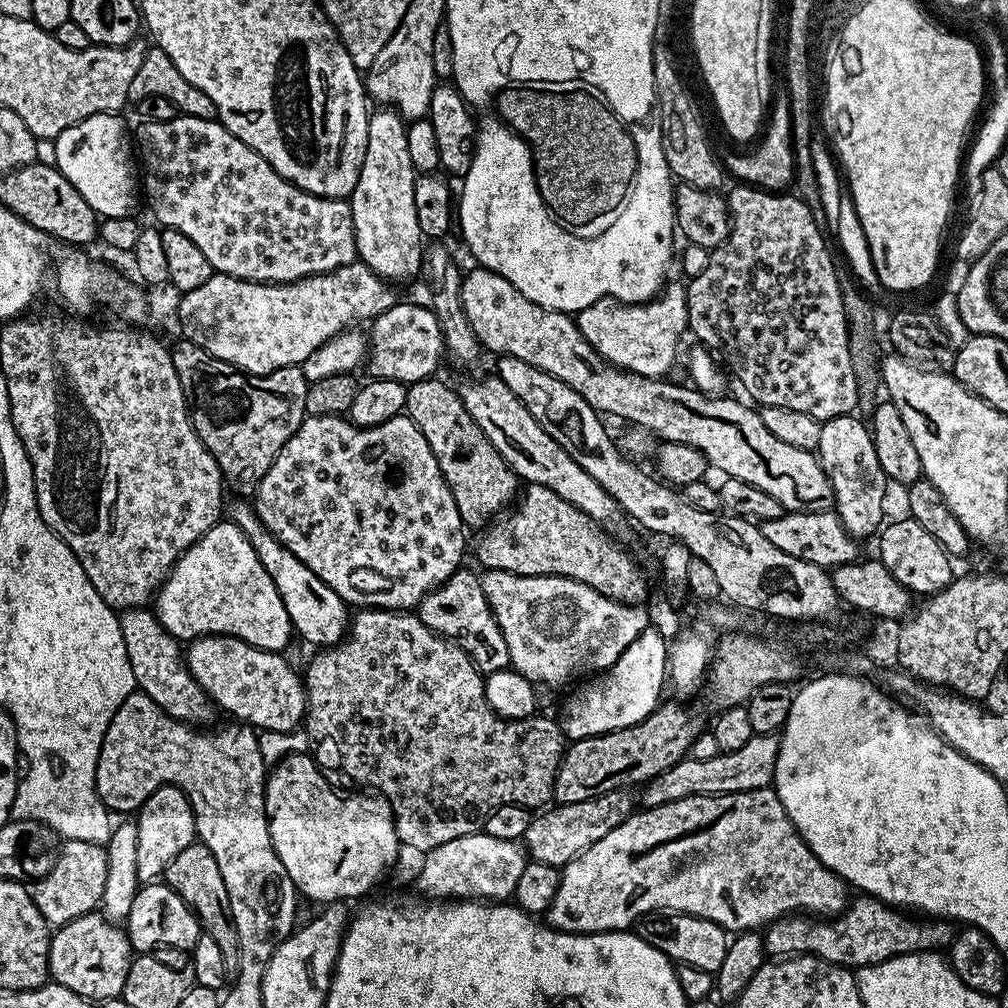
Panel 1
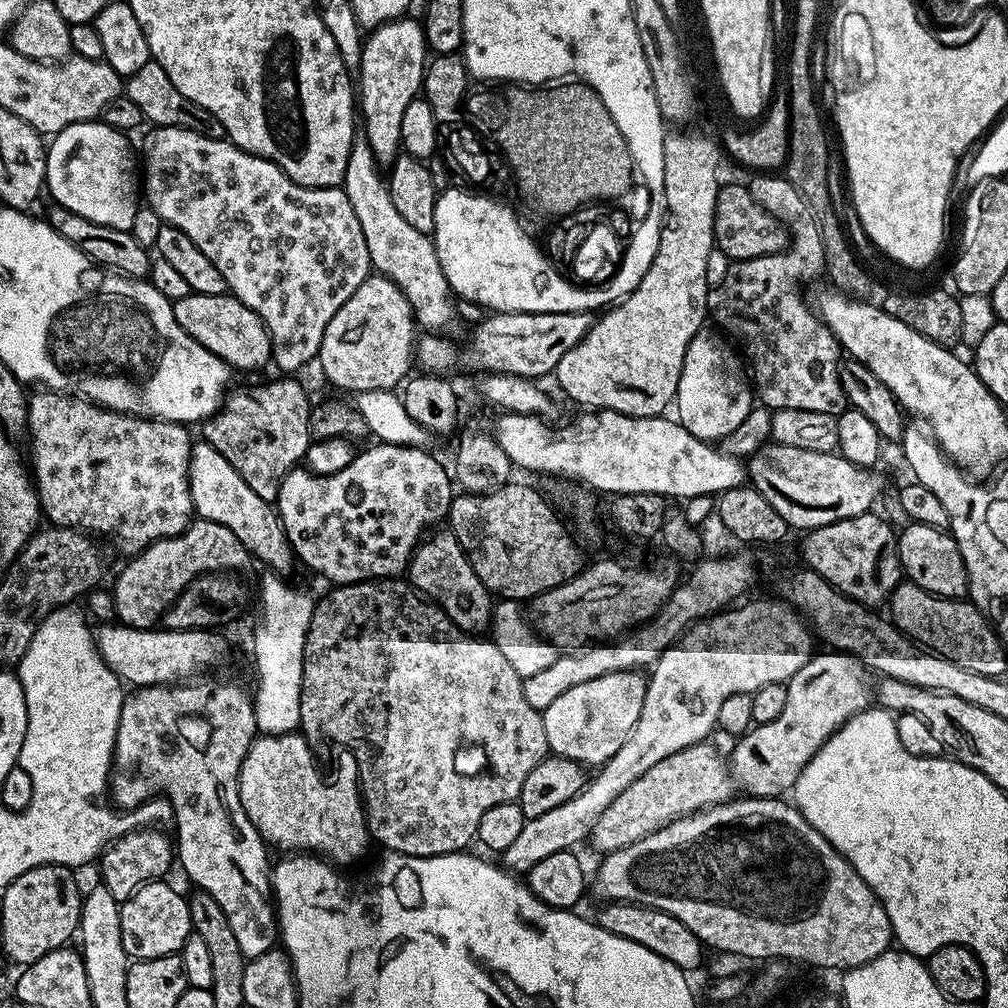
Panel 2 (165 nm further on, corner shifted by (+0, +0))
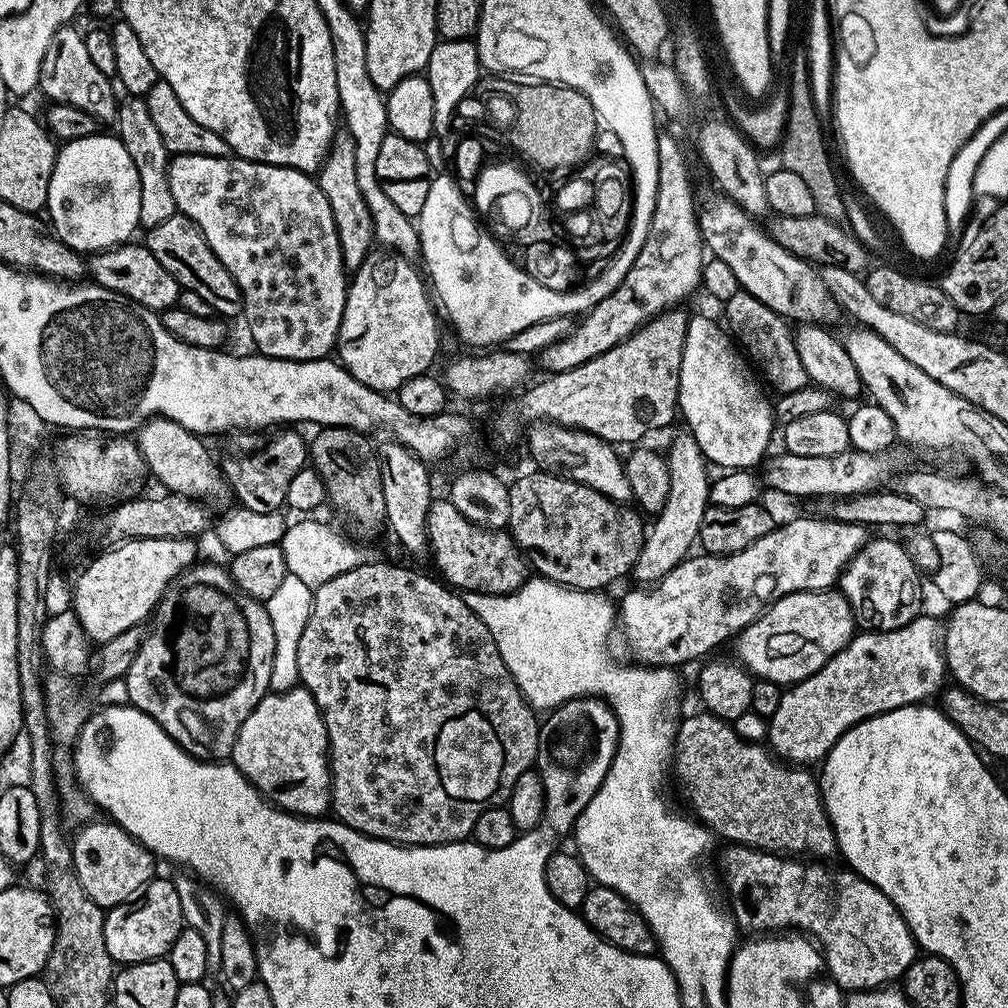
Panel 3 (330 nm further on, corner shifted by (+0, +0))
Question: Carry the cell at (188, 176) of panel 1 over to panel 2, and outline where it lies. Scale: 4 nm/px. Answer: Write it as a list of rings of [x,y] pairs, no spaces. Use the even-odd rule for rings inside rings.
[[[152,126],[147,130],[149,132],[144,136],[144,156],[142,152],[142,196],[147,207],[152,208],[167,227],[182,230],[182,234],[186,234],[186,238],[190,238],[190,242],[194,242],[194,246],[198,246],[198,250],[202,250],[202,254],[206,254],[206,258],[210,258],[210,262],[218,266],[218,274],[222,274],[222,278],[228,283],[228,292],[250,306],[250,310],[254,310],[254,314],[262,318],[272,339],[271,363],[277,364],[284,371],[281,373],[296,374],[299,368],[306,367],[312,359],[313,363],[321,355],[322,338],[326,334],[330,318],[334,318],[334,314],[342,310],[346,298],[350,298],[350,294],[354,294],[354,290],[358,290],[358,286],[362,286],[364,279],[373,271],[370,250],[366,250],[366,238],[362,235],[362,225],[358,223],[354,206],[350,206],[350,198],[346,198],[343,187],[307,188],[296,184],[274,162],[243,152],[227,138],[210,138],[206,134],[198,134],[194,130],[178,126]]]

